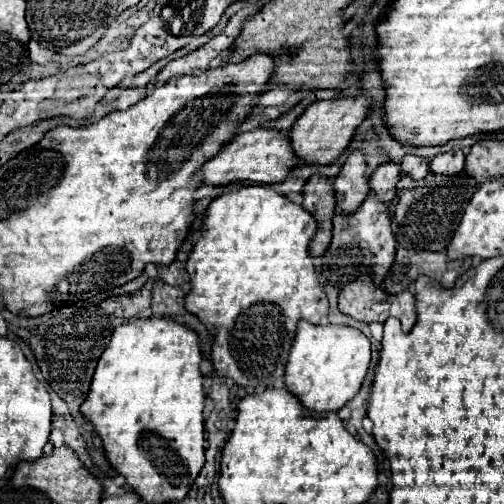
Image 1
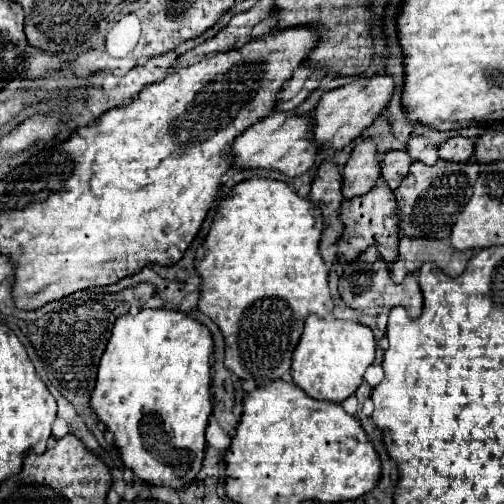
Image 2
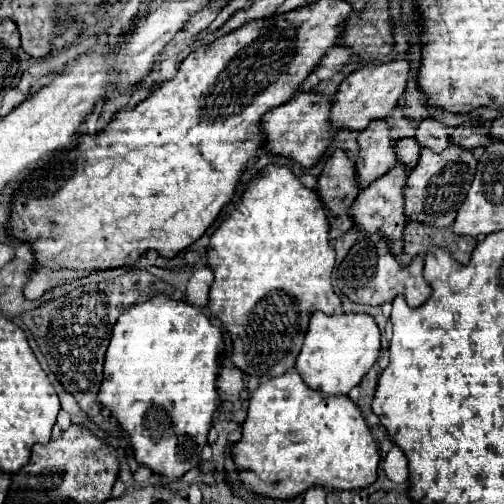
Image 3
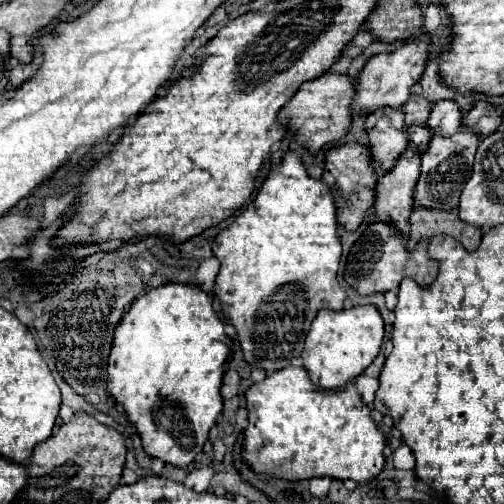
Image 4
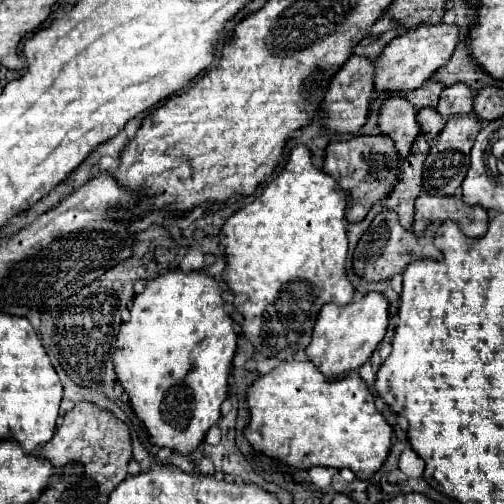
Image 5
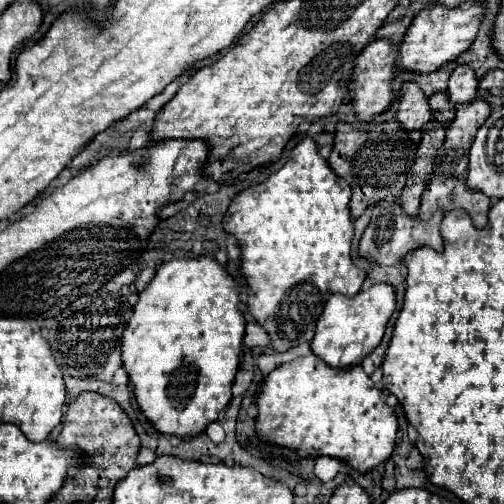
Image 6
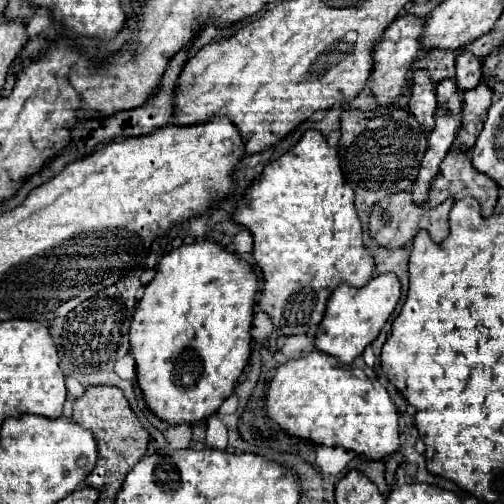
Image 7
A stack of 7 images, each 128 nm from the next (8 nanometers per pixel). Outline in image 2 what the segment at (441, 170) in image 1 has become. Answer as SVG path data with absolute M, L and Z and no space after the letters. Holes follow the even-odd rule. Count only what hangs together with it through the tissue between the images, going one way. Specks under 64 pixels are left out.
M452 136L438 148L438 158L444 162L468 162L472 154L474 142L462 136Z

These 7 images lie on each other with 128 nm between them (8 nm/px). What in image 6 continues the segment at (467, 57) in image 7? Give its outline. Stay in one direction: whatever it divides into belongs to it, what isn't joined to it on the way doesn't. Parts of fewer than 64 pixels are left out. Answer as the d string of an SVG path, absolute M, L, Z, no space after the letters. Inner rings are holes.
M466 64L456 66L456 70L452 72L450 80L448 80L448 100L450 104L468 104L472 100L476 100L476 90L478 90L478 80L472 68L468 68Z

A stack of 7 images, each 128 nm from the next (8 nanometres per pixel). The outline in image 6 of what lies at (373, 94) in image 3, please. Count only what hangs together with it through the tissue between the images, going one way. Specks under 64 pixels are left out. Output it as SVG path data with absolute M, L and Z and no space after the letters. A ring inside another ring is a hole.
M468 4L468 6L452 8L452 10L448 10L446 6L424 8L414 18L404 40L400 42L400 64L396 64L398 70L430 74L430 72L442 68L446 62L456 60L476 38L482 14L484 14L482 4Z

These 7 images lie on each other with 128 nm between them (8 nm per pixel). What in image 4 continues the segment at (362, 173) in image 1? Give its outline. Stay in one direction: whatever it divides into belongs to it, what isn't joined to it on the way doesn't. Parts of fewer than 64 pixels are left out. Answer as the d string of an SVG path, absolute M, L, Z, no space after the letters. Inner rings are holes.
M382 108L372 112L364 130L368 134L368 148L372 152L372 166L376 172L386 174L408 148L404 114L396 108Z

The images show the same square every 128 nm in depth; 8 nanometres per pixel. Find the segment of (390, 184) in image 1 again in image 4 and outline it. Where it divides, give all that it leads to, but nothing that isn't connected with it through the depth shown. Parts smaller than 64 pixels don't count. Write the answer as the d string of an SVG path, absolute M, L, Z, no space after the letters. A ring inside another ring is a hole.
M410 126L408 128L408 142L410 142L412 148L416 148L416 154L426 152L430 138L432 138L432 132L424 126Z

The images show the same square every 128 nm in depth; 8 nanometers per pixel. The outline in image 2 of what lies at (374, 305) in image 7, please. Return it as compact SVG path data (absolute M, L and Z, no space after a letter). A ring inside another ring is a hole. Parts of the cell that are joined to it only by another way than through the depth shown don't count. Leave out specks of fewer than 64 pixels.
M308 316L302 338L292 356L292 382L314 400L344 402L364 380L366 368L374 362L376 342L368 326L338 318Z

